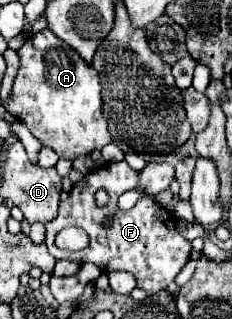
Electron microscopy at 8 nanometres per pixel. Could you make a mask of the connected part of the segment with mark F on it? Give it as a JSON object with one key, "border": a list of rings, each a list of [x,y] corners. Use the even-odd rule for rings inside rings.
{"border":[[[107,162],[99,166],[97,170],[85,174],[79,182],[75,182],[73,190],[69,192],[69,198],[59,204],[59,214],[55,220],[47,224],[47,248],[55,256],[55,259],[73,260],[79,264],[91,262],[99,266],[103,272],[113,270],[127,270],[135,276],[137,288],[143,288],[149,296],[157,294],[159,290],[165,290],[179,270],[185,266],[185,262],[191,256],[191,242],[179,234],[173,222],[173,214],[165,208],[161,208],[155,200],[141,198],[131,210],[121,210],[117,206],[117,198],[135,188],[139,184],[139,170],[133,170],[127,162]],[[99,188],[105,188],[109,192],[109,202],[105,206],[95,204],[95,192]],[[63,226],[79,226],[89,234],[89,246],[77,252],[59,250],[53,242],[57,232]]]}

